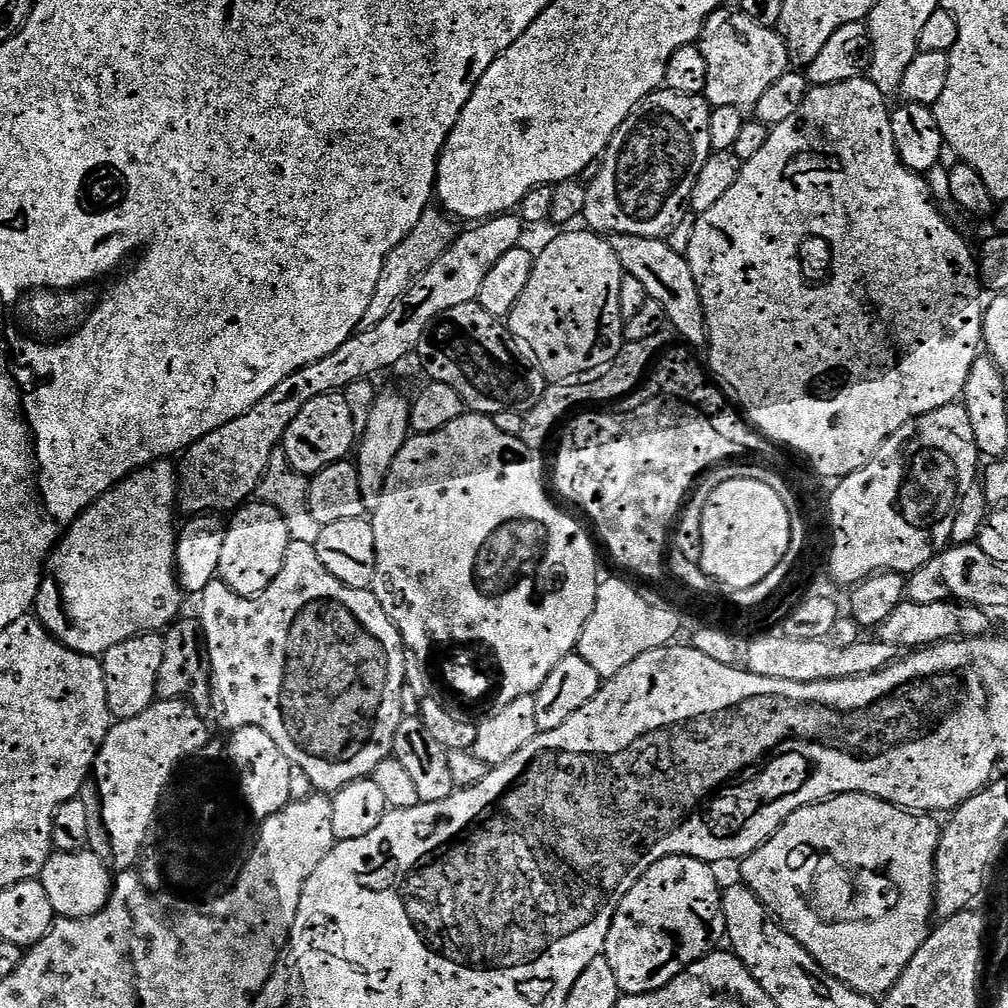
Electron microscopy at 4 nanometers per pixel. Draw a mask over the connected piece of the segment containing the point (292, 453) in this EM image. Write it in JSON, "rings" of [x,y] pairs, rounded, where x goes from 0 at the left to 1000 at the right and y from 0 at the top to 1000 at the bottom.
{"rings":[[[336,388],[324,389],[304,398],[300,407],[288,419],[280,438],[286,462],[305,474],[313,472],[323,462],[344,457],[354,440],[355,417],[353,421],[353,413],[349,410],[344,395]]]}

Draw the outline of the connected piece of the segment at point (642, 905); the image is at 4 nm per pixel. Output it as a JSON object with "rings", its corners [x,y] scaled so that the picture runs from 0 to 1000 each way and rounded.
{"rings":[[[662,849],[642,858],[622,878],[621,884],[614,890],[615,898],[613,893],[607,906],[607,918],[597,945],[605,962],[609,962],[609,970],[616,985],[636,988],[664,979],[668,975],[666,972],[678,960],[686,961],[691,953],[705,948],[719,936],[722,920],[718,910],[716,877],[710,874],[706,865],[709,865],[707,858],[697,853],[689,853],[684,849]]]}

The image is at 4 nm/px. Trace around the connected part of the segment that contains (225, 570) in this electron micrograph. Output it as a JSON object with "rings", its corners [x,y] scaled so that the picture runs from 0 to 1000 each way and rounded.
{"rings":[[[246,498],[225,521],[220,542],[217,574],[227,579],[237,591],[256,591],[276,573],[284,558],[288,539],[286,518],[269,498]]]}

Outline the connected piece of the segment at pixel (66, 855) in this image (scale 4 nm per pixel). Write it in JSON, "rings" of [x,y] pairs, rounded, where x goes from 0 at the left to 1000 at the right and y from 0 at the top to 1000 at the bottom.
{"rings":[[[92,843],[81,845],[57,845],[53,844],[48,852],[43,864],[39,867],[40,880],[46,883],[46,888],[50,890],[47,900],[56,904],[57,910],[67,913],[84,913],[86,909],[96,909],[107,897],[107,889],[112,881],[112,866],[107,866],[107,861],[103,858],[103,853]]]}

